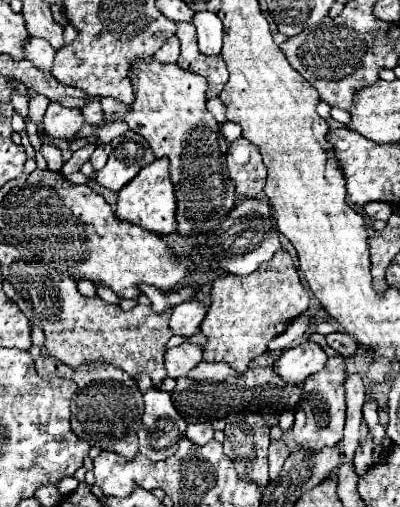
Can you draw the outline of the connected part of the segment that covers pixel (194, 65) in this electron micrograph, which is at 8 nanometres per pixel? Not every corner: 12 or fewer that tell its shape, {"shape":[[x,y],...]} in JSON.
{"shape":[[176,23],[178,67],[208,81],[218,97],[228,81],[220,55],[204,55],[192,23]]}

